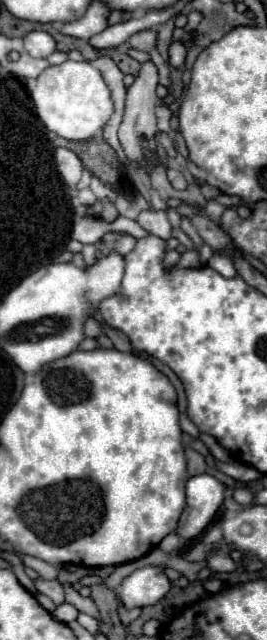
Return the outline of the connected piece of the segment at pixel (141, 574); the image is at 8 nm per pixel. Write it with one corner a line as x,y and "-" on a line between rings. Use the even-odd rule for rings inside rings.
147,565
147,567
133,571
117,587
117,597
127,609
155,605
169,593
169,589
173,585
175,585
175,581
171,581
161,567

